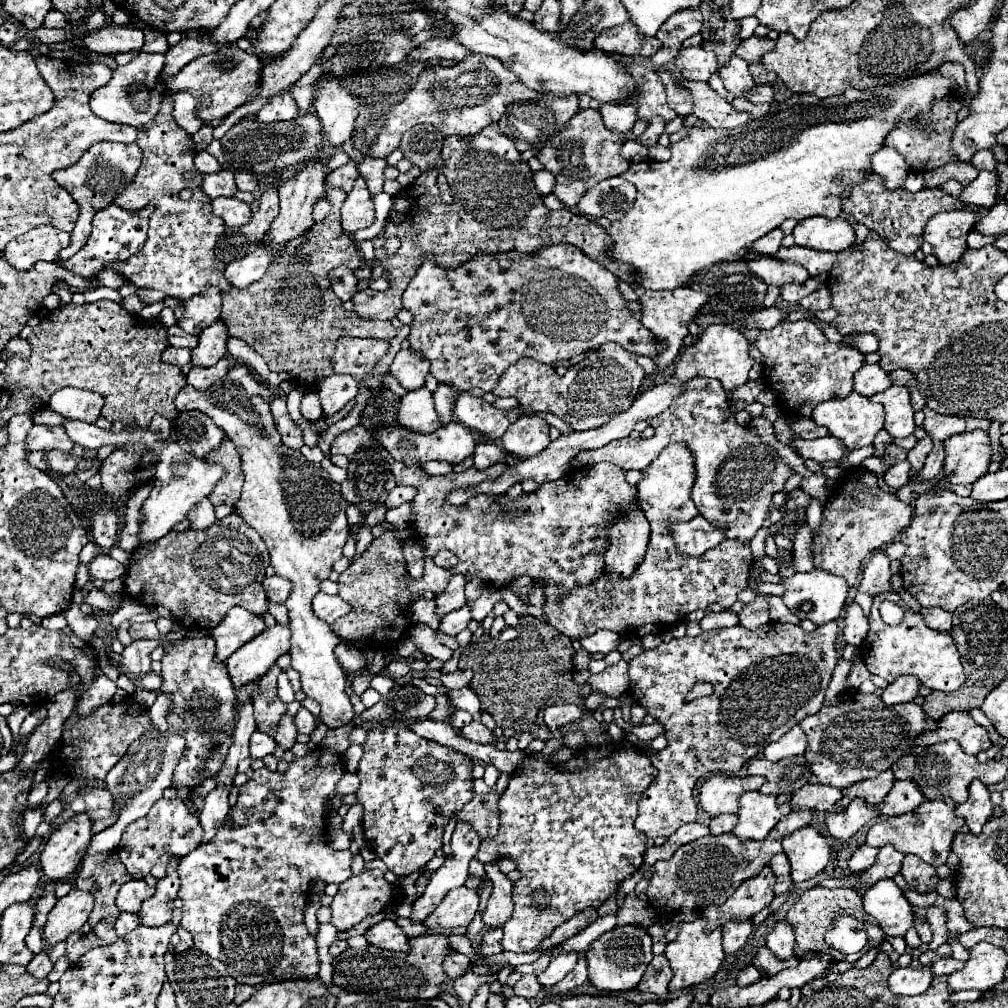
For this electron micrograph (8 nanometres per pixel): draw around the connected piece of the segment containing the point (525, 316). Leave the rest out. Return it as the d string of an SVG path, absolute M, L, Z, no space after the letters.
M572 244L548 246L536 254L482 254L454 270L444 270L434 262L424 262L402 294L402 304L414 316L408 336L410 348L430 360L430 374L438 382L450 384L460 392L474 386L492 392L508 366L524 356L542 364L552 364L594 350L604 342L616 342L638 356L656 358L664 352L664 344L660 344L656 336L652 336L652 332L626 308L626 300L618 290L618 278Z

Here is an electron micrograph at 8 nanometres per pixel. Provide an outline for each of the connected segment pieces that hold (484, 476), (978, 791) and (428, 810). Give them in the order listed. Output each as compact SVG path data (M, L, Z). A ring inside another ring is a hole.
M380 448L380 454L390 464L390 470L396 478L396 484L410 484L418 488L416 498L412 500L412 528L416 530L418 542L422 542L424 548L424 574L418 580L410 580L410 588L414 596L422 596L426 590L434 592L436 596L444 592L448 586L448 580L454 574L462 574L466 580L480 578L486 586L494 588L506 588L512 580L518 576L530 576L532 580L544 580L544 584L554 584L562 588L564 592L570 592L578 586L590 586L594 580L598 580L604 574L604 548L608 548L608 540L600 538L604 536L606 524L610 520L612 512L627 512L635 508L637 503L637 487L624 482L626 470L622 470L616 464L600 462L594 466L582 466L568 470L560 480L554 480L552 484L540 484L538 490L530 494L520 494L518 498L506 496L472 496L472 500L466 500L462 506L450 506L444 504L444 496L452 492L452 488L470 488L472 484L480 484L480 480L496 480L500 472L504 472L506 464L498 464L498 470L486 468L470 468L464 472L452 472L446 476L430 476L424 472L422 466L404 466L392 456ZM440 550L450 550L458 556L458 564L454 568L438 568L434 564L434 556Z
M972 780L968 786L968 800L956 806L956 814L966 818L966 824L972 834L980 834L982 826L992 814L992 808L994 806L990 802L990 790L980 780Z
M384 726L368 730L368 738L362 744L362 748L364 756L356 772L360 778L360 788L356 790L356 796L364 810L362 828L366 844L398 878L410 876L412 872L420 870L422 866L426 866L428 860L434 858L434 852L442 848L442 834L450 816L462 810L462 806L474 798L474 784L472 784L474 762L448 746L440 746L420 738L412 730L398 730Z

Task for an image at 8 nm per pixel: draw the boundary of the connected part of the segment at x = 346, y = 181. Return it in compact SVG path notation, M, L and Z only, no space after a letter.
M350 160L346 166L340 166L336 168L334 172L330 172L326 176L326 184L332 184L332 186L344 186L344 190L348 192L352 186L354 186L354 180L358 178L358 166L354 160Z

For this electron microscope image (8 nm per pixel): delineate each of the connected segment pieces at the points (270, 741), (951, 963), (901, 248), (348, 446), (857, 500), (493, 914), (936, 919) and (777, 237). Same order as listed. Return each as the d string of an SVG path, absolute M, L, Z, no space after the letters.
M254 732L252 740L250 740L250 758L252 760L262 760L268 754L274 754L276 750L276 742L272 736L264 734L264 732Z
M942 958L942 960L936 960L932 964L932 974L934 976L948 976L960 968L964 968L964 962L954 960L954 958Z
M866 176L866 180L856 186L852 190L852 196L844 200L842 210L846 214L852 214L852 218L860 224L864 224L868 230L874 230L882 236L882 240L888 242L888 246L894 252L900 254L914 254L920 244L922 244L922 232L924 232L924 224L940 212L950 212L950 210L970 210L970 212L978 212L980 218L984 216L984 212L988 212L988 208L964 208L960 204L960 200L956 200L954 196L946 194L940 188L928 188L924 186L920 192L912 194L904 188L900 190L888 190L884 188L884 180L880 180L880 176Z
M358 424L356 428L336 436L330 452L332 454L344 454L348 460L352 460L352 456L356 456L356 452L360 448L376 448L376 440L372 440L372 434L364 426Z
M862 466L844 470L830 488L830 496L822 512L822 524L812 538L814 566L846 578L848 584L854 586L862 560L868 558L876 548L894 542L910 520L912 506L898 500L896 494L882 490L874 472Z
M496 862L486 864L486 876L492 880L494 890L482 920L486 928L502 928L512 916L512 882L506 878L506 874L500 872Z
M930 906L928 908L928 914L926 914L928 922L930 922L930 928L932 928L932 942L930 942L930 948L936 950L940 944L948 942L948 930L946 930L946 910L940 908L940 906Z
M776 228L772 232L768 232L768 236L762 236L760 240L756 240L756 244L752 248L748 248L750 252L760 252L760 254L770 254L776 252L780 248L780 240L782 240L782 230Z

